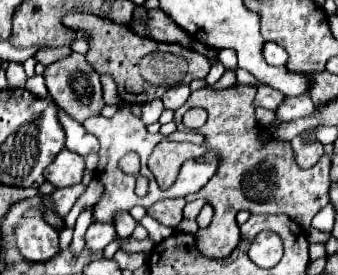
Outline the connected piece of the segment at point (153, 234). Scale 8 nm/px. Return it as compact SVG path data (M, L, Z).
M149 215L144 216L139 223L149 232L149 237L158 244L174 233L174 229L164 226Z

